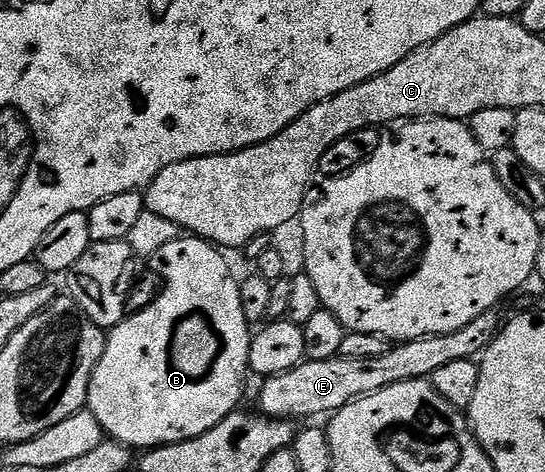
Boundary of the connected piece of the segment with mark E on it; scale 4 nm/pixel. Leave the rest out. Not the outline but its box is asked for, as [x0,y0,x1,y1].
[258,310,501,422]

